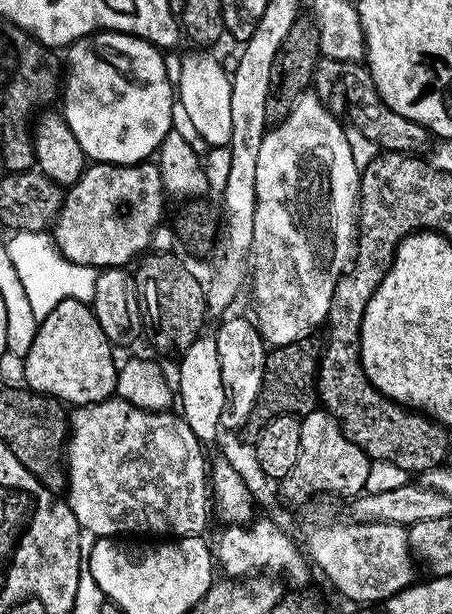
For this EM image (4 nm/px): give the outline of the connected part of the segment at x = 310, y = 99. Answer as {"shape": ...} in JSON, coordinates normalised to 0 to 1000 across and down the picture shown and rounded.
{"shape":[[[677,148],[653,168],[644,187],[626,194],[617,202],[602,205],[580,226],[573,244],[573,262],[566,267],[564,283],[564,357],[562,357],[562,396],[558,419],[551,425],[549,456],[560,464],[560,503],[569,508],[564,528],[577,541],[577,550],[588,564],[611,565],[653,559],[662,552],[699,544],[717,531],[732,500],[732,480],[741,474],[741,461],[754,453],[774,430],[785,410],[785,388],[790,384],[790,355],[794,352],[794,309],[799,306],[799,283],[777,259],[777,238],[768,235],[763,204],[739,191],[730,178],[690,148]]]}

